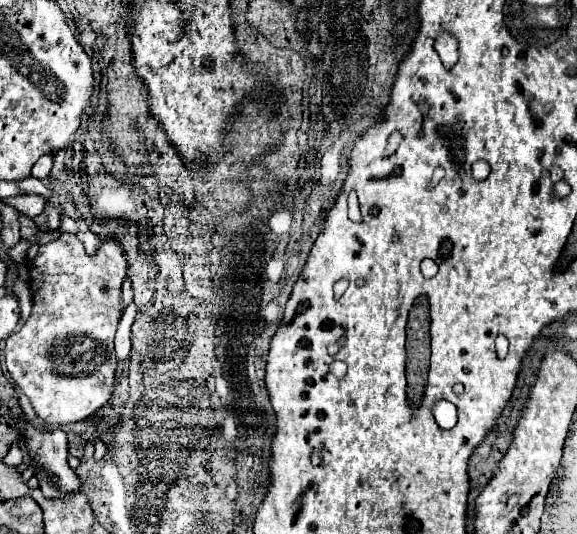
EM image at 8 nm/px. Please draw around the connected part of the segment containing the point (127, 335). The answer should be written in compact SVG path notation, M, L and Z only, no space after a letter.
M133 301L126 307L120 319L115 335L115 352L118 359L115 386L117 387L121 381L123 366L127 356L130 354L131 326L137 314L137 308Z

